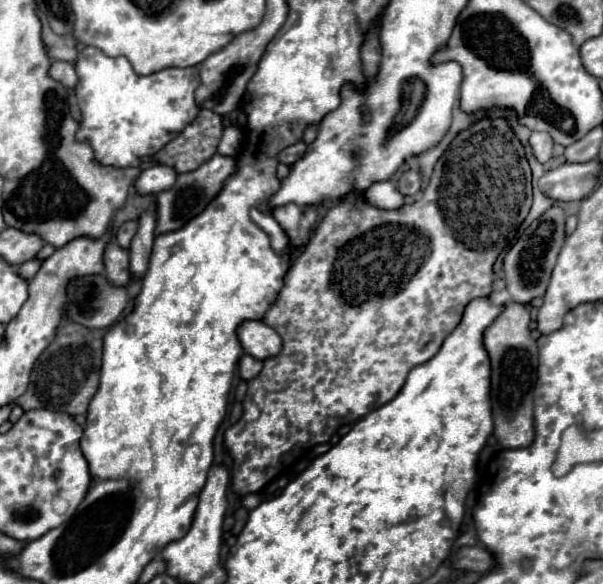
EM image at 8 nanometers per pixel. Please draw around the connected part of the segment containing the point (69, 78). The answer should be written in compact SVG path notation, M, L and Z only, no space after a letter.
M54 61L52 67L50 67L50 77L54 77L58 83L62 83L68 89L78 85L76 69L74 69L74 65L70 65L66 61Z

